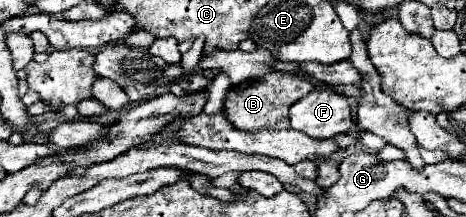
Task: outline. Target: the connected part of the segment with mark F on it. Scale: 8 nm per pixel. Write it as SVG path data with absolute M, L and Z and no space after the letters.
M316 88L290 106L290 126L310 138L332 138L352 128L348 98L330 90Z

